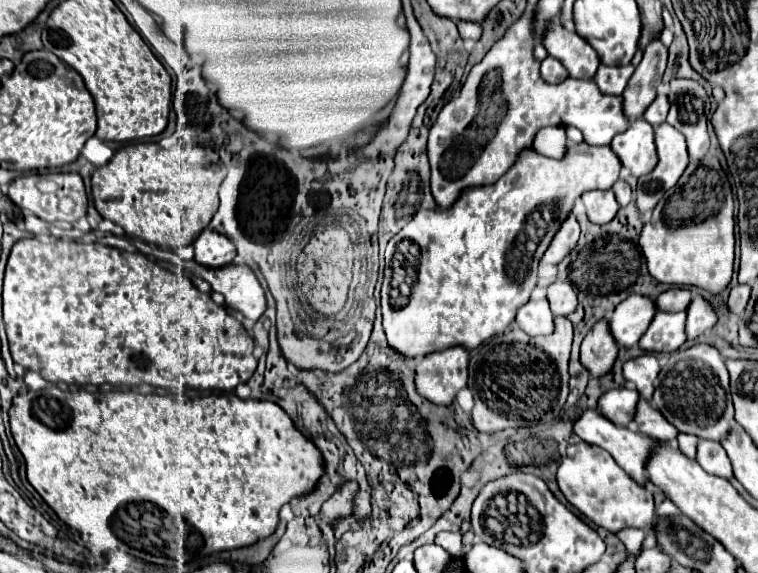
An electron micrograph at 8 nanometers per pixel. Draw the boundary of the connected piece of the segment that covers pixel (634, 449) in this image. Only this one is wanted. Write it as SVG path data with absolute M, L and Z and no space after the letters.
M586 409L582 413L582 417L574 423L574 433L582 441L586 441L590 445L598 445L598 447L606 449L608 453L612 453L612 457L618 461L618 465L622 469L626 469L632 479L636 479L642 485L646 483L646 473L644 473L646 471L646 457L648 457L646 451L650 451L652 439L648 439L648 437L644 437L640 433L634 433L634 431L630 431L626 427L618 427L612 421L606 421L606 417L598 409Z

